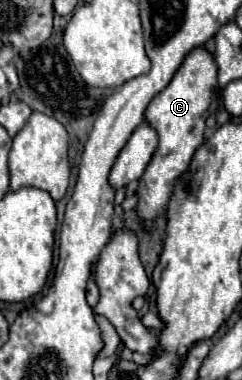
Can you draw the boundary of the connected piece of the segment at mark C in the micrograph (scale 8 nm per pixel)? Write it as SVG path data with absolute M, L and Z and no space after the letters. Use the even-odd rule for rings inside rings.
M197 46L187 54L183 60L183 66L175 72L175 78L169 82L167 90L161 90L153 100L151 106L147 106L145 120L157 130L159 134L159 146L141 176L141 184L137 188L139 204L137 212L147 224L159 224L165 226L165 220L159 216L165 212L167 198L171 196L173 184L183 174L193 158L193 152L203 144L203 132L205 132L205 120L209 116L211 98L217 90L217 64L213 54L205 46ZM159 218L159 220L157 220ZM157 220L157 222L153 222Z

